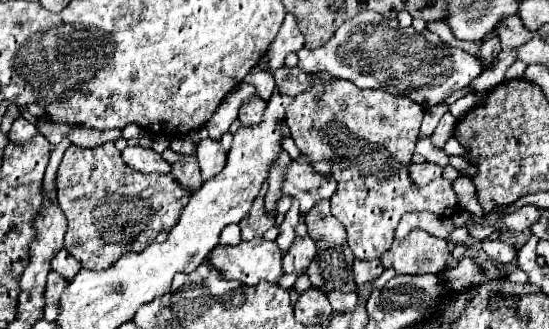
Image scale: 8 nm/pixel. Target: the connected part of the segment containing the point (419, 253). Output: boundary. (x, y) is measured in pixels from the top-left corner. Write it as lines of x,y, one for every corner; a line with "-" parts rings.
412,230
404,240
394,242
380,260
384,268
392,268
396,274
434,274
446,268
450,246
444,238

